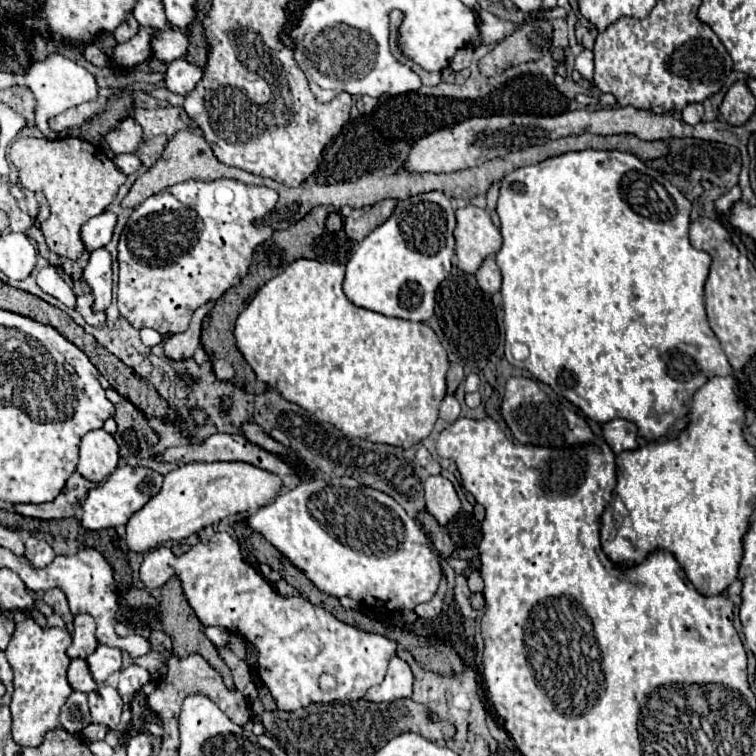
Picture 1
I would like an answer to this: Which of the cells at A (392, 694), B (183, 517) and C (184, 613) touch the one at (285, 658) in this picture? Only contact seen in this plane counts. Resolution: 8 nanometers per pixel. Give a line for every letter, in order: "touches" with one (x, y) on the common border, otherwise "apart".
A: touches (383, 677)
B: touches (156, 547)
C: touches (185, 597)

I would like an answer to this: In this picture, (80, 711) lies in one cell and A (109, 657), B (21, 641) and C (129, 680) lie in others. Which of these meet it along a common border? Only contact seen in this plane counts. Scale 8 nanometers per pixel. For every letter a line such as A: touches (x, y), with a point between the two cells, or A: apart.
A: apart
B: touches (60, 709)
C: apart

